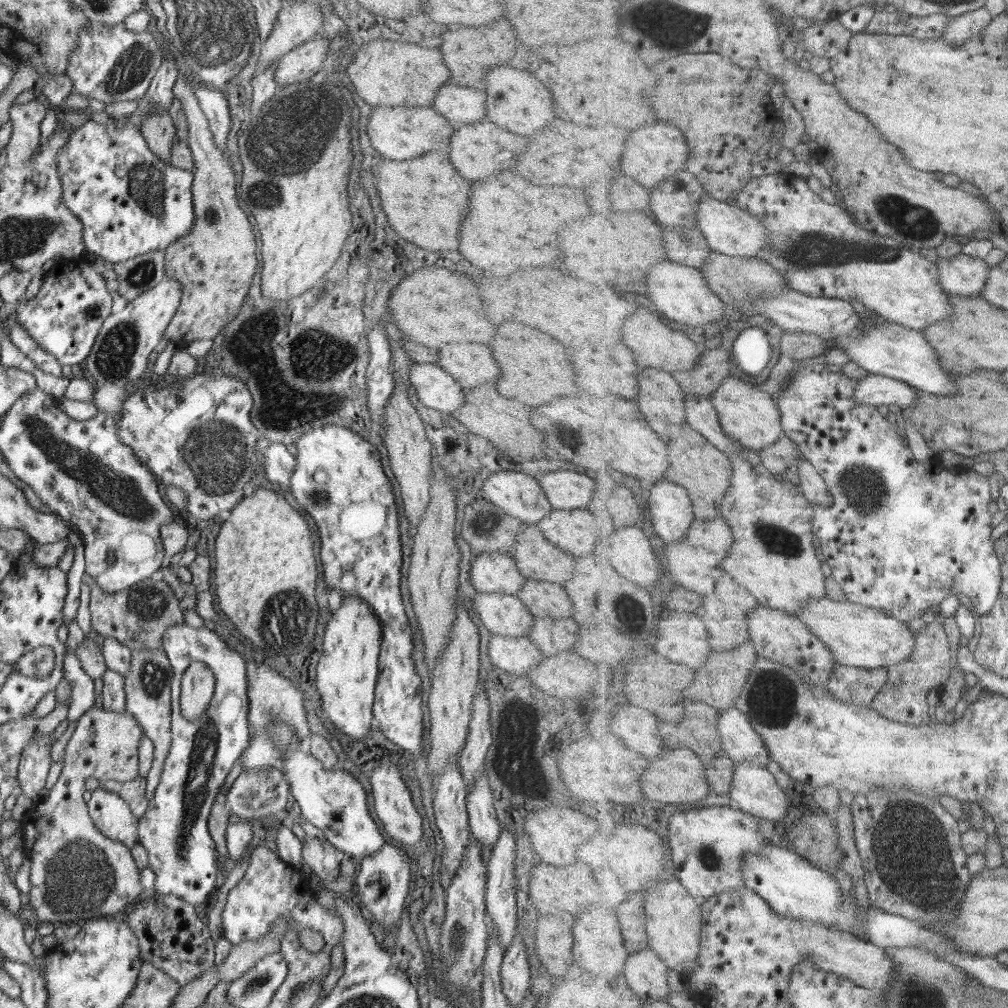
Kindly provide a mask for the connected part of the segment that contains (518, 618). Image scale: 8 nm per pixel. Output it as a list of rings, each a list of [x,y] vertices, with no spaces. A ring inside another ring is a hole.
[[[479,592],[473,597],[472,606],[482,624],[491,634],[528,636],[535,616],[517,595],[498,592]]]

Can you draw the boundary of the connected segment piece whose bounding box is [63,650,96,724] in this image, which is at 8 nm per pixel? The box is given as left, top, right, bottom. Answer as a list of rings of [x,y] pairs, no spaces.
[[[66,650],[64,653],[63,669],[64,678],[71,684],[71,701],[67,714],[70,724],[94,705],[94,681],[84,672],[80,660],[72,651]]]

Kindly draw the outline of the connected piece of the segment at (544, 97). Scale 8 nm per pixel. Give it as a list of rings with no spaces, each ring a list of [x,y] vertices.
[[[494,68],[485,76],[486,88],[482,90],[490,92],[488,118],[494,124],[504,126],[504,120],[508,120],[510,132],[532,136],[532,132],[540,132],[540,128],[544,128],[544,124],[552,120],[552,96],[548,96],[548,88],[544,88],[544,84],[538,82],[530,72],[518,72],[514,68]]]

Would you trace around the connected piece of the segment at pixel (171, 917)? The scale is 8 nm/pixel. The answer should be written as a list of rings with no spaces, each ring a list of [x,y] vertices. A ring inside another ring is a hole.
[[[146,893],[132,906],[126,916],[126,924],[138,937],[141,960],[149,960],[152,965],[168,973],[181,987],[190,984],[194,978],[215,964],[215,944],[208,926],[198,918],[195,906],[172,896],[172,906],[165,906],[163,898],[154,893]]]

